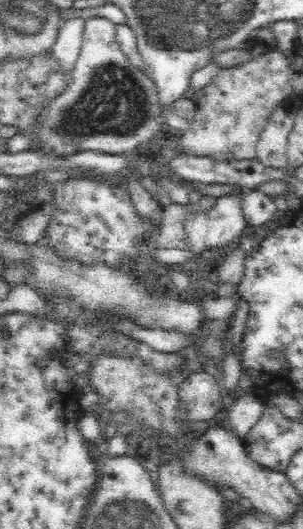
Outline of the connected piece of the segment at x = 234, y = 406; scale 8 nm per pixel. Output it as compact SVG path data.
M252 393L231 401L228 404L228 410L234 432L237 432L240 437L247 433L247 430L253 428L253 425L261 418L263 408L263 401Z

